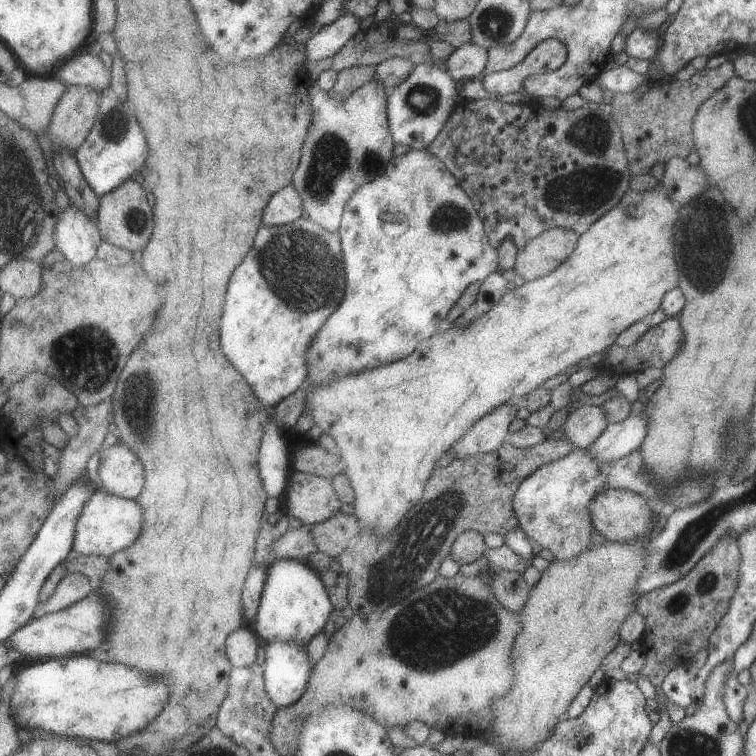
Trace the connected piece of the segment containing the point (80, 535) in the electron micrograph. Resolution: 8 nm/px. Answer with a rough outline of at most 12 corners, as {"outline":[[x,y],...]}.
{"outline":[[99,488],[73,549],[111,559],[143,532],[138,499]]}

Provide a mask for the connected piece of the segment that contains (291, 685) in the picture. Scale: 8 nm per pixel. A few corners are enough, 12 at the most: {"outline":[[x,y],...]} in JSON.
{"outline":[[308,644],[265,648],[266,689],[280,709],[308,689]]}

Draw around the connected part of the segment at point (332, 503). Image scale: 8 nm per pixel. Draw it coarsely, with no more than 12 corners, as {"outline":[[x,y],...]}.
{"outline":[[295,471],[288,518],[316,525],[344,510],[329,479]]}

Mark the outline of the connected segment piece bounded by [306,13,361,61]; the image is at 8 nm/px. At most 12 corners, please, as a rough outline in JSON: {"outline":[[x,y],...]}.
{"outline":[[348,13],[307,41],[308,60],[334,57],[361,36]]}

